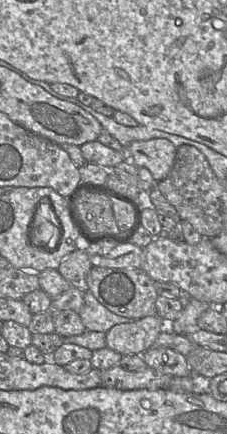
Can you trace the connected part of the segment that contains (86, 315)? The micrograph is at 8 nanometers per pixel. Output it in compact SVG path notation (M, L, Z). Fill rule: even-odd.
M86 289L84 290L84 304L78 314L86 330L95 332L107 333L113 326L131 320L111 312Z

